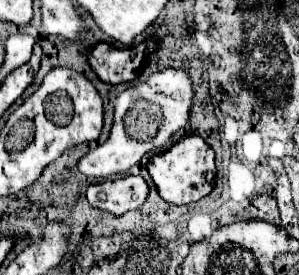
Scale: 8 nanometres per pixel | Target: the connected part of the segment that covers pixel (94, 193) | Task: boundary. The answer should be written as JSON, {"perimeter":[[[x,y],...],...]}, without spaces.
{"perimeter":[[[122,177],[116,181],[104,181],[90,185],[86,197],[92,207],[124,215],[126,211],[140,209],[148,199],[148,183],[142,177]]]}

